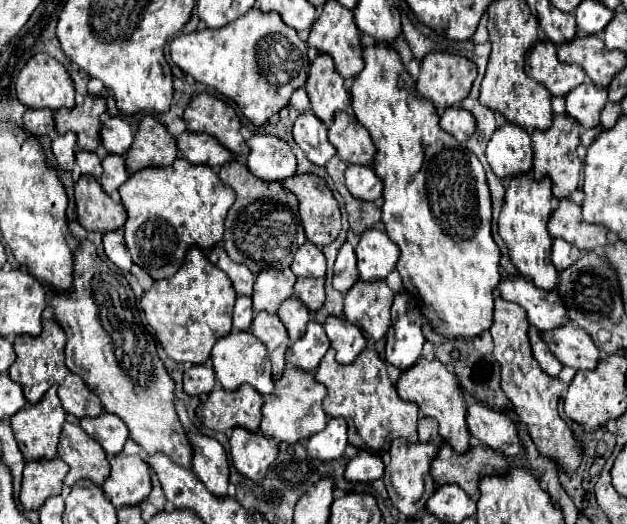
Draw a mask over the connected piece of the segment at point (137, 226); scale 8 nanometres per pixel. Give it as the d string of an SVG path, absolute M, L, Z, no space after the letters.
M183 157L175 159L173 165L169 165L169 167L151 167L151 169L141 169L141 171L133 173L119 187L119 195L121 195L121 203L127 209L127 221L123 225L125 241L123 241L123 233L121 231L105 233L103 235L105 255L119 269L129 271L131 265L135 263L141 269L145 269L153 279L167 279L167 277L175 275L175 271L181 267L181 263L183 263L183 235L191 237L191 241L199 249L215 247L223 239L223 223L225 223L225 217L227 217L227 211L229 211L231 203L235 203L235 191L231 191L231 187L221 183L217 173L211 171L211 167L191 165Z

